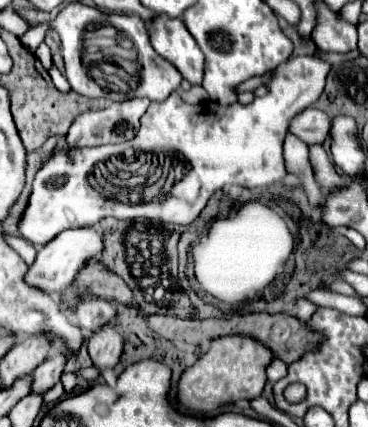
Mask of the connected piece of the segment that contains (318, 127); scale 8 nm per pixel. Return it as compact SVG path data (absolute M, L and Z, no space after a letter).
M308 107L290 123L290 131L308 145L320 145L330 135L332 117L320 109Z

